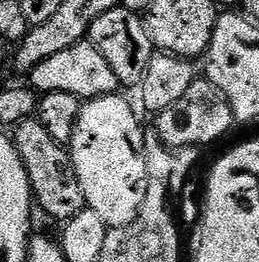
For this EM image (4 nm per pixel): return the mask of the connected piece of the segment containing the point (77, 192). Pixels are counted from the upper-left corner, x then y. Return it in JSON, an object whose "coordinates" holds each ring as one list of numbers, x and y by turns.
{"coordinates":[[38,124,25,125,23,130,24,135,18,138,18,149,22,164,26,168,26,176,32,185,35,205,39,209,41,206,50,217,57,218,57,223,70,221,86,207,82,196,82,184,78,184,69,147,58,144,58,140,52,139,50,132,46,132,46,128]]}

